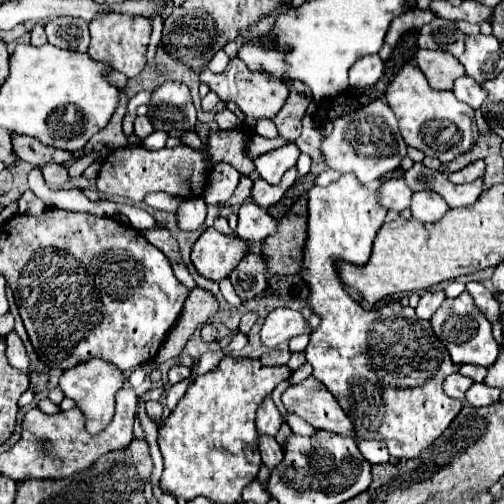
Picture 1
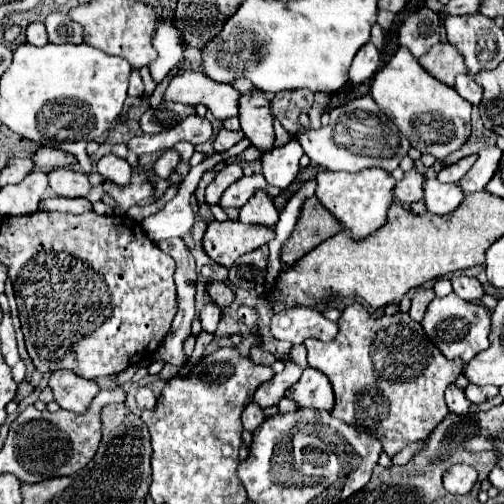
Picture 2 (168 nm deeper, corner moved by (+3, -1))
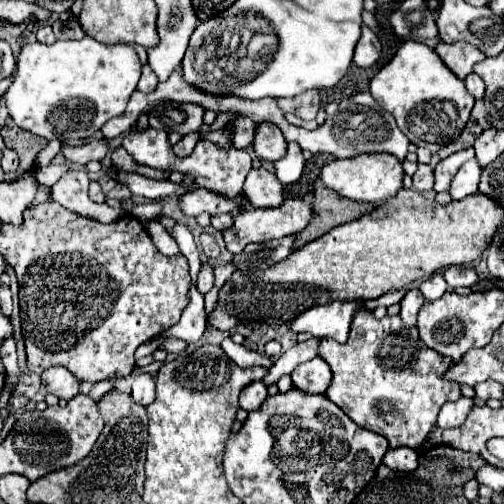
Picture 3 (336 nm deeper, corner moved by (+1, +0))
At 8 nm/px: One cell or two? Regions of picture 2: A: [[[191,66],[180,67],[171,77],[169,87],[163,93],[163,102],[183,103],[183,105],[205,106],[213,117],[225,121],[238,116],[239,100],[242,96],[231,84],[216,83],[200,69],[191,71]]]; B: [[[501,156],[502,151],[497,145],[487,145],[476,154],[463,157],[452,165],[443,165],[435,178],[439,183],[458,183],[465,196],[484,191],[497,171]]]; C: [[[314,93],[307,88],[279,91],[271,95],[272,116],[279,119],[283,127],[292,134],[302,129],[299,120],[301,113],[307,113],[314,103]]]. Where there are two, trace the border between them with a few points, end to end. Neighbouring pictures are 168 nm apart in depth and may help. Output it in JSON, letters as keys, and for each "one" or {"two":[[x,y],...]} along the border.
{"A":"one","B":{"two":[[476,153],[474,162],[458,182]]},"C":"one"}

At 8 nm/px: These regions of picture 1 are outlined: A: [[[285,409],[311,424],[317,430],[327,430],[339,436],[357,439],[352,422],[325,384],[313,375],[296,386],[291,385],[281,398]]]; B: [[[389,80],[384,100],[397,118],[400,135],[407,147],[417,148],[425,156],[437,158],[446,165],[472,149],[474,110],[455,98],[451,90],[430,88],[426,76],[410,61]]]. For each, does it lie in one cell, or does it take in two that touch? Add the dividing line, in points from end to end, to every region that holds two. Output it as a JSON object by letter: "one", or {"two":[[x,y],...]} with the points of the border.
{"A":"one","B":"one"}

